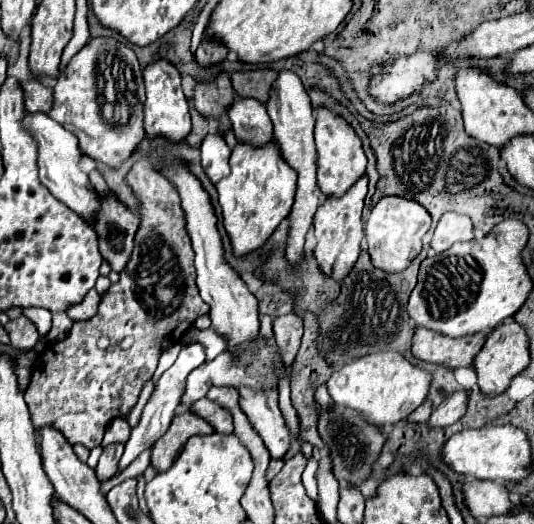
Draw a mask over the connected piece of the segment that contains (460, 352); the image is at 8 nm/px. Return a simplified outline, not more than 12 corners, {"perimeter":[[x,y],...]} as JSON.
{"perimeter":[[425,328],[413,356],[455,370],[473,364],[487,336],[451,338]]}

